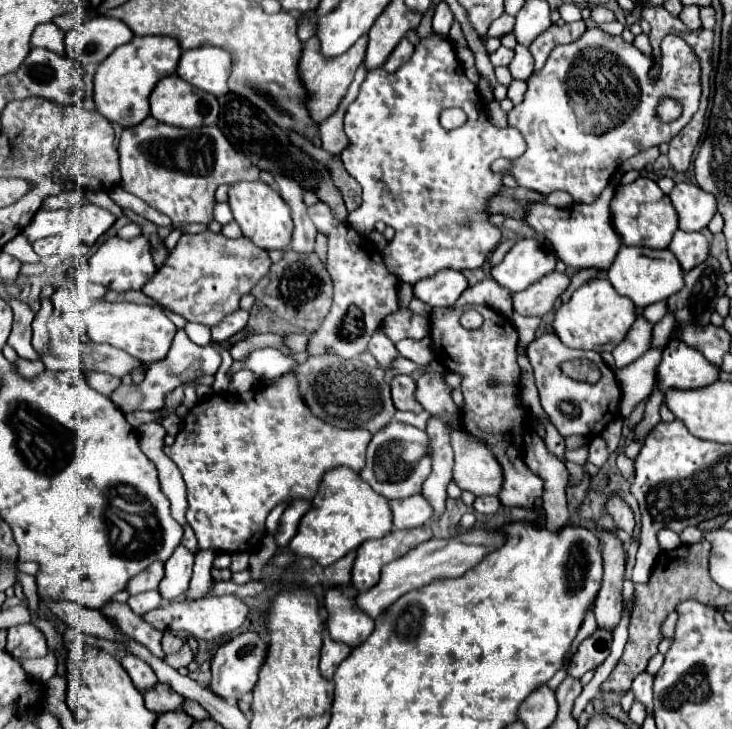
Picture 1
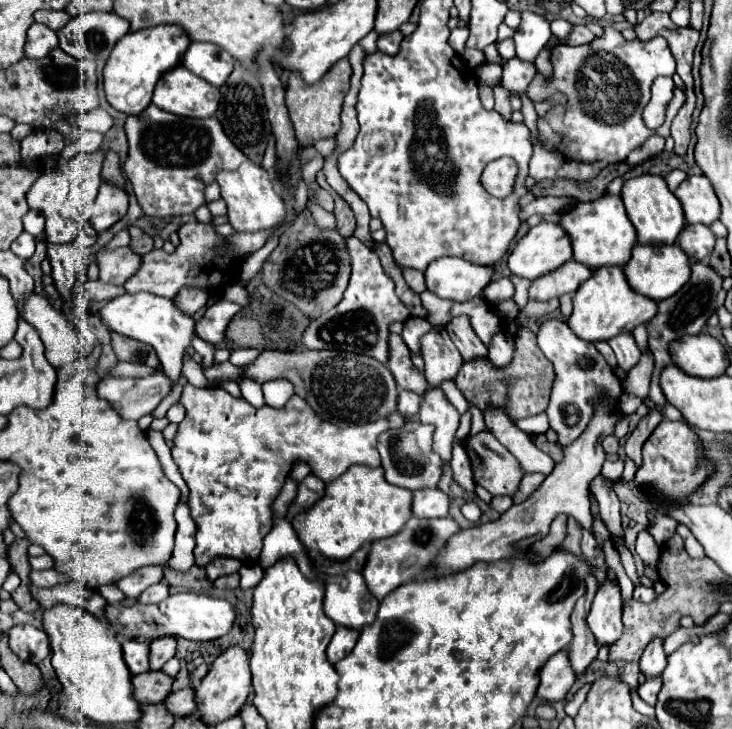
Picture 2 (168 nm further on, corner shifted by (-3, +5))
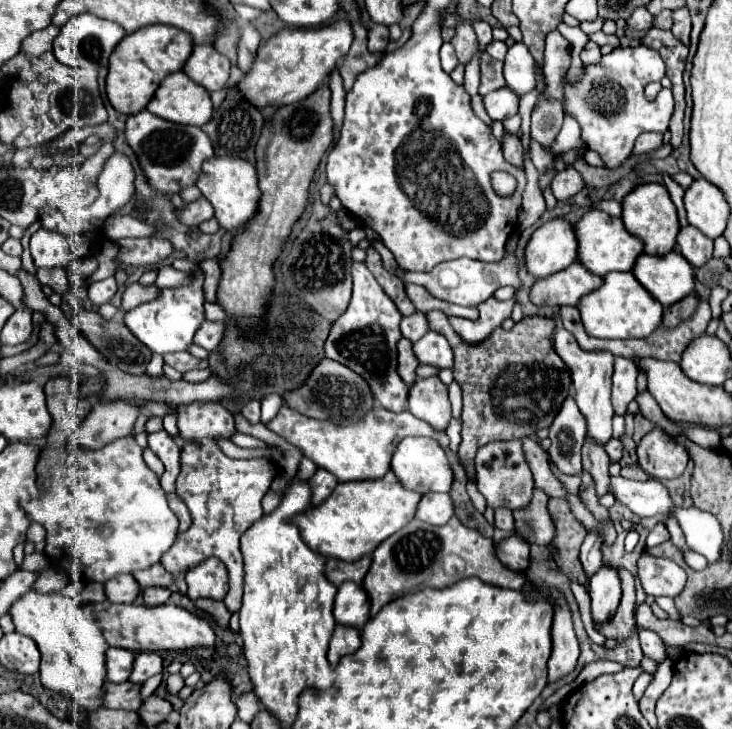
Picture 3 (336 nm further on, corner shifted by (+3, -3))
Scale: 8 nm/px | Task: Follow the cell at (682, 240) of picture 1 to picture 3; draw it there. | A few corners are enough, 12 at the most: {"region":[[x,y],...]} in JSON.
{"region":[[692,225],[678,233],[686,261],[702,267],[712,257],[712,239]]}

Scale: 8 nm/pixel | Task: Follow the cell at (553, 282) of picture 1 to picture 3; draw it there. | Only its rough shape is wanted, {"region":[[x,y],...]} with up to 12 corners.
{"region":[[578,261],[538,279],[530,301],[536,307],[578,305],[602,285]]}

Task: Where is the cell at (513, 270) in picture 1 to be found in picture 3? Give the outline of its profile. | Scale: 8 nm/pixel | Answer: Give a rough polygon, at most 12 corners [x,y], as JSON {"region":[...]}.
{"region":[[538,227],[524,251],[526,271],[542,279],[576,259],[574,227]]}

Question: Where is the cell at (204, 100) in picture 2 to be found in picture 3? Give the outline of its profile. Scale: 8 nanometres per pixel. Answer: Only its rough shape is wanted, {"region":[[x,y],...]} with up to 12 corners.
{"region":[[184,71],[160,83],[146,109],[202,127],[214,105]]}

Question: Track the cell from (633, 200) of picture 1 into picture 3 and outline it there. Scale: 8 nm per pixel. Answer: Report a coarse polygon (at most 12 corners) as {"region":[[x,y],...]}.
{"region":[[660,183],[622,199],[626,229],[644,253],[666,255],[680,231],[676,207]]}

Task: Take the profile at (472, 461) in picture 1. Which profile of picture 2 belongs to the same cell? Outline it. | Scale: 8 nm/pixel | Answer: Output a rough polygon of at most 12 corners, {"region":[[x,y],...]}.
{"region":[[490,433],[464,441],[474,481],[514,495],[524,471]]}

